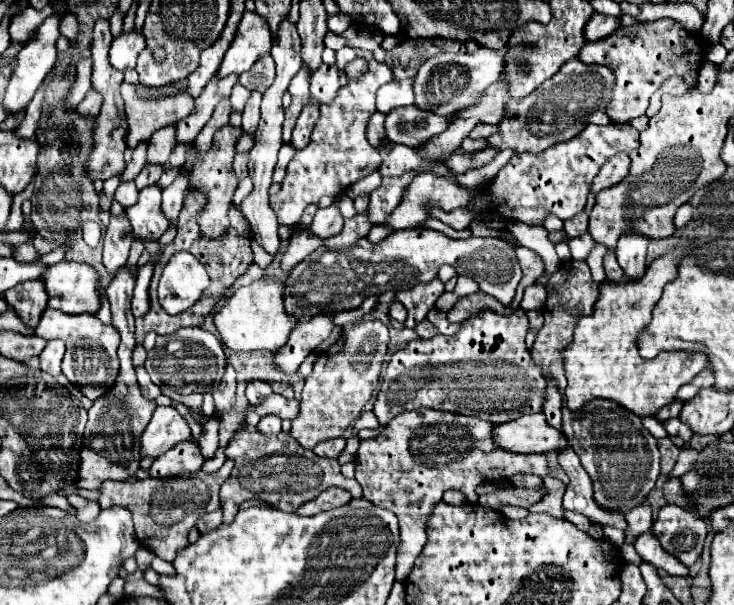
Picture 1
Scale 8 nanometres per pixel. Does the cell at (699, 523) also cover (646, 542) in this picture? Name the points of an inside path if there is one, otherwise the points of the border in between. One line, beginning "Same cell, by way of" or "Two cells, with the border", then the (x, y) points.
Two cells, with the border (651, 530), (657, 536), (665, 551), (672, 553), (677, 559), (684, 562), (685, 565), (690, 566)

